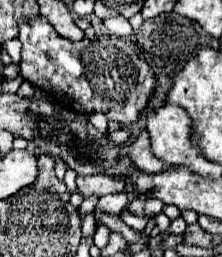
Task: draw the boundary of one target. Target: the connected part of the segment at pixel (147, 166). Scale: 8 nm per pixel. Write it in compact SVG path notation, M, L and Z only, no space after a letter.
M140 133L132 145L128 147L128 155L130 161L146 173L158 173L160 169L170 169L172 165L166 165L164 161L158 161L158 157L154 157L154 151L150 149L150 135L148 133Z

